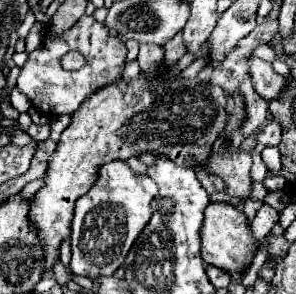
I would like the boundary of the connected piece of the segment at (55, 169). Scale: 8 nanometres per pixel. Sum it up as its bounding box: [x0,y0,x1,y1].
[30,73,226,273]

